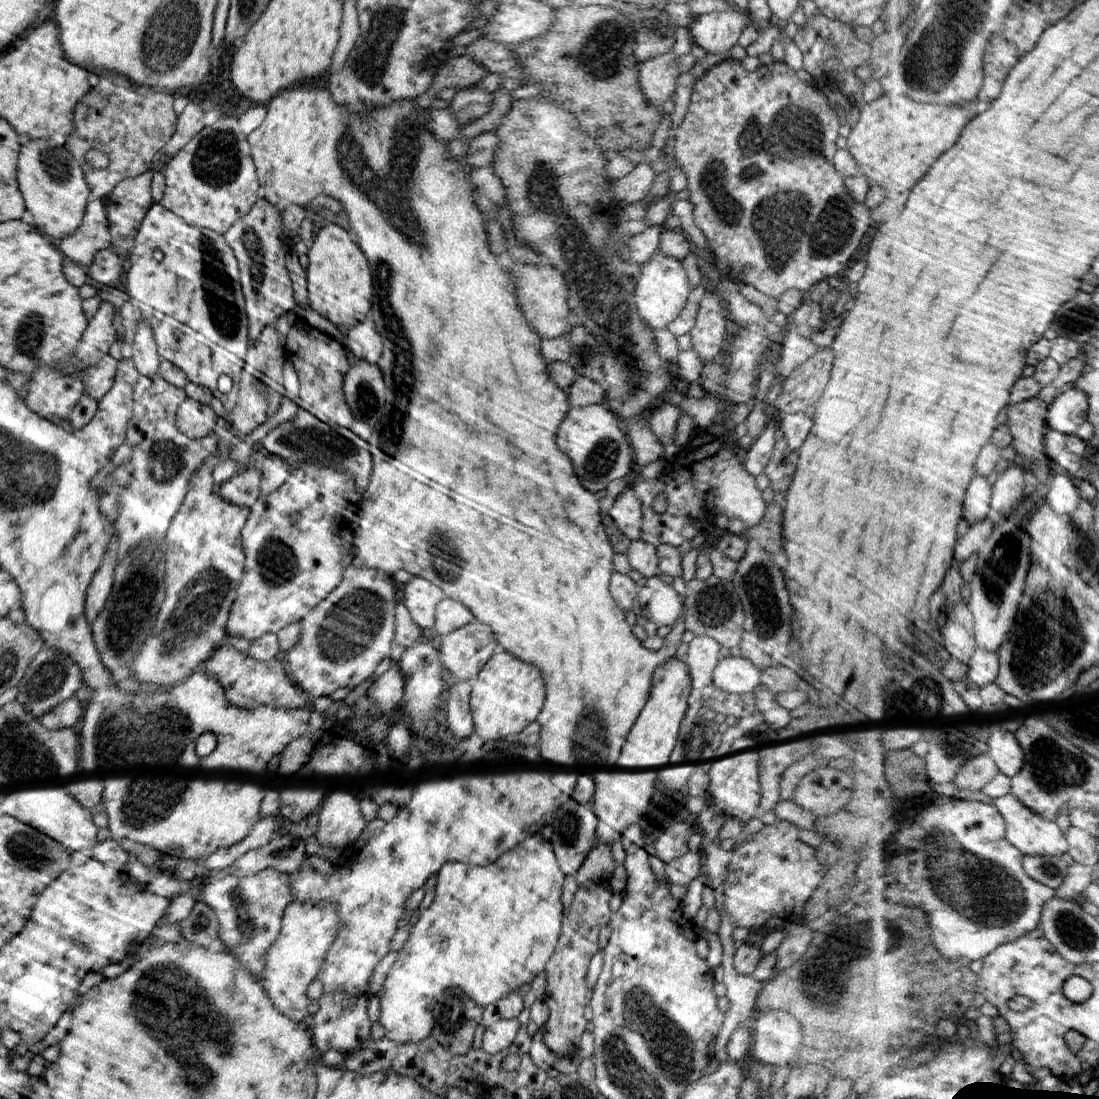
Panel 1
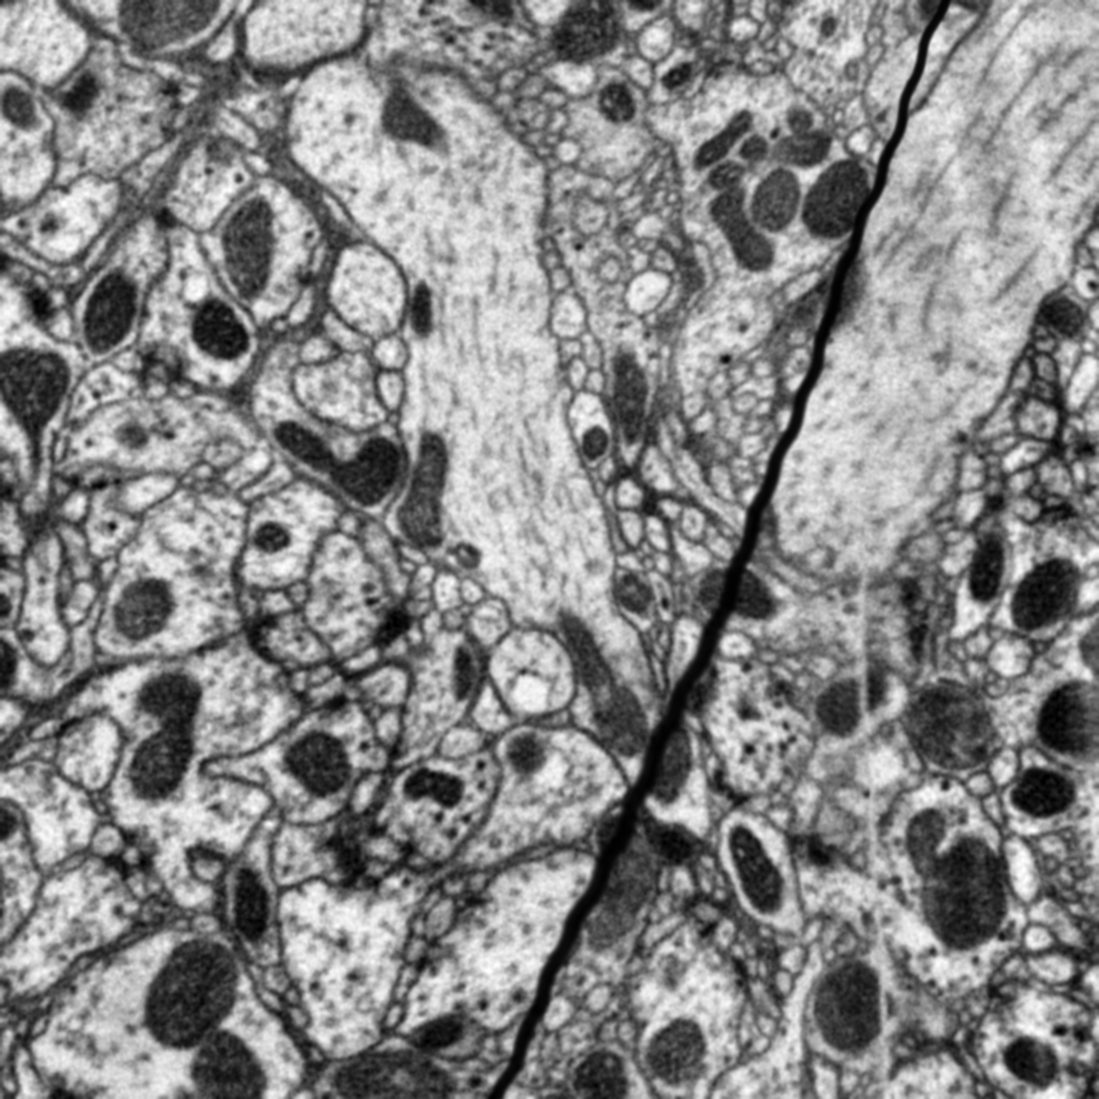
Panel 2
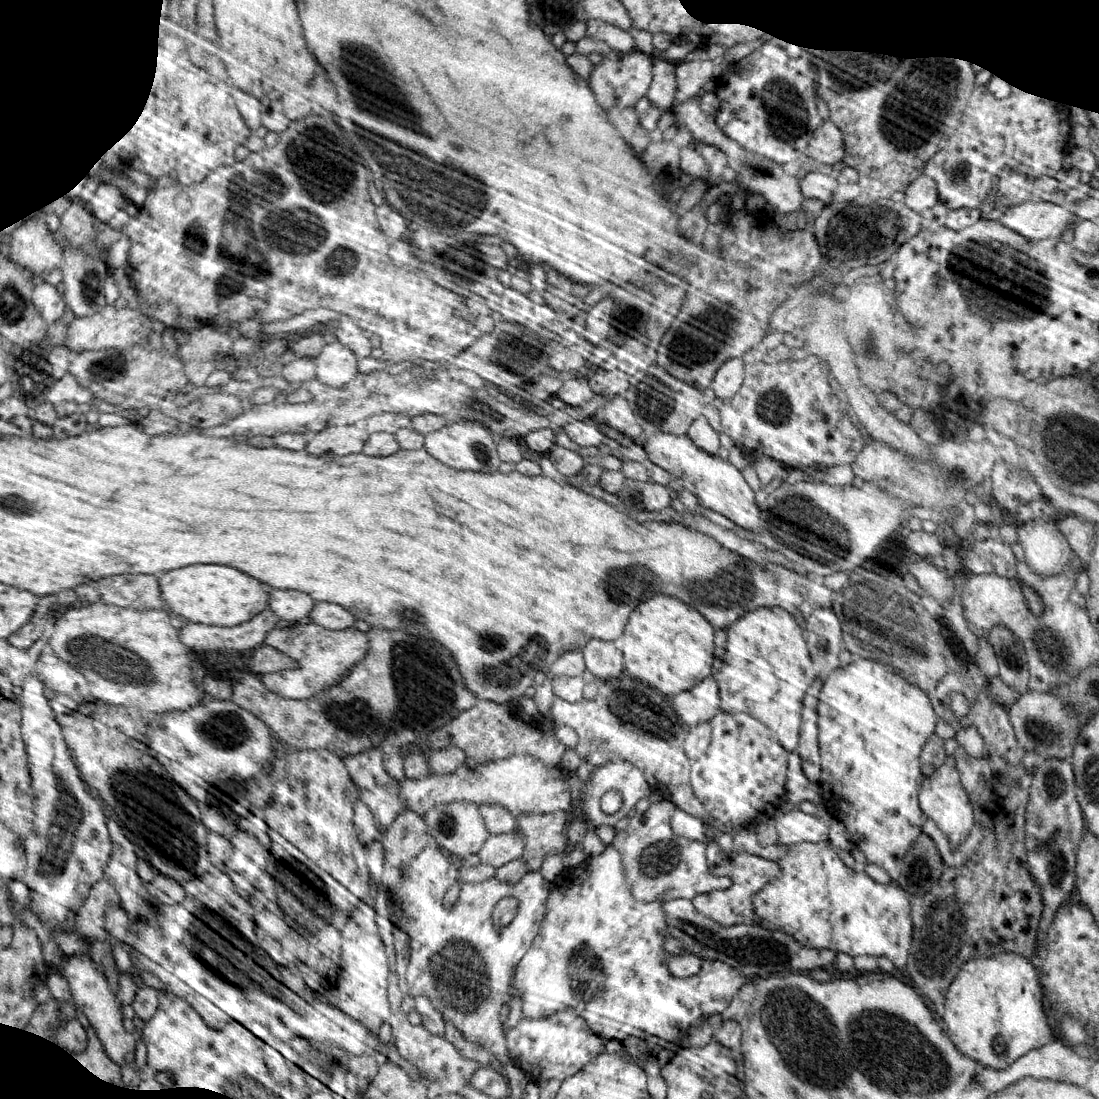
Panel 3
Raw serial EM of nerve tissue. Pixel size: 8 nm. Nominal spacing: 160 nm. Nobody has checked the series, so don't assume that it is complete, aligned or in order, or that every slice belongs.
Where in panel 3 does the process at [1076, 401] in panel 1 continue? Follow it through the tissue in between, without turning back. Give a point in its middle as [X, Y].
[601, 2]

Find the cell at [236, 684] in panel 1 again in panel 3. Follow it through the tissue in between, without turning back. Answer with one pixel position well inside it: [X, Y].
[545, 835]

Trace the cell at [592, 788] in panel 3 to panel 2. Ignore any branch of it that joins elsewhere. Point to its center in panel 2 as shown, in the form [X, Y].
[389, 683]

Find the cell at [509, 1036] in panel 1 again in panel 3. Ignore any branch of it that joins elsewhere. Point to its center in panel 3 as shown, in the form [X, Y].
[942, 797]

